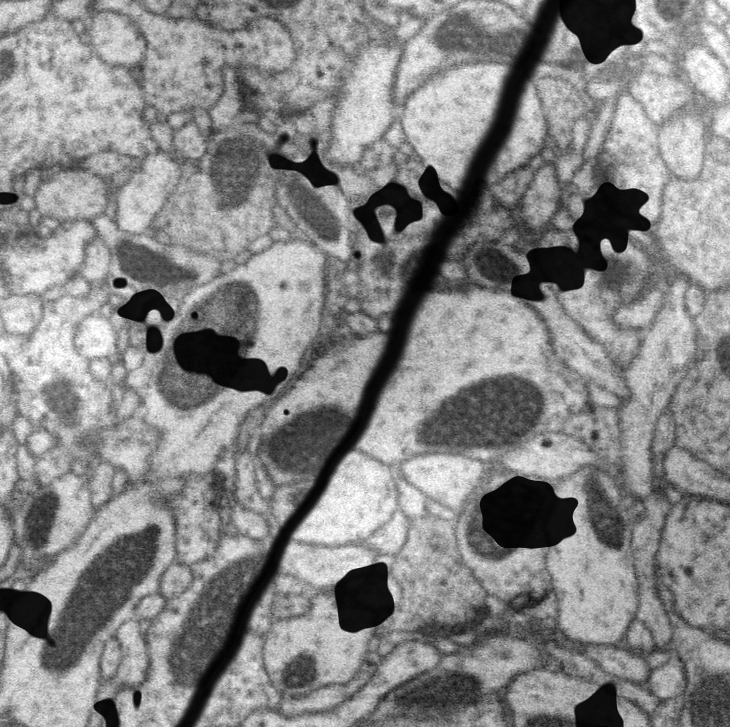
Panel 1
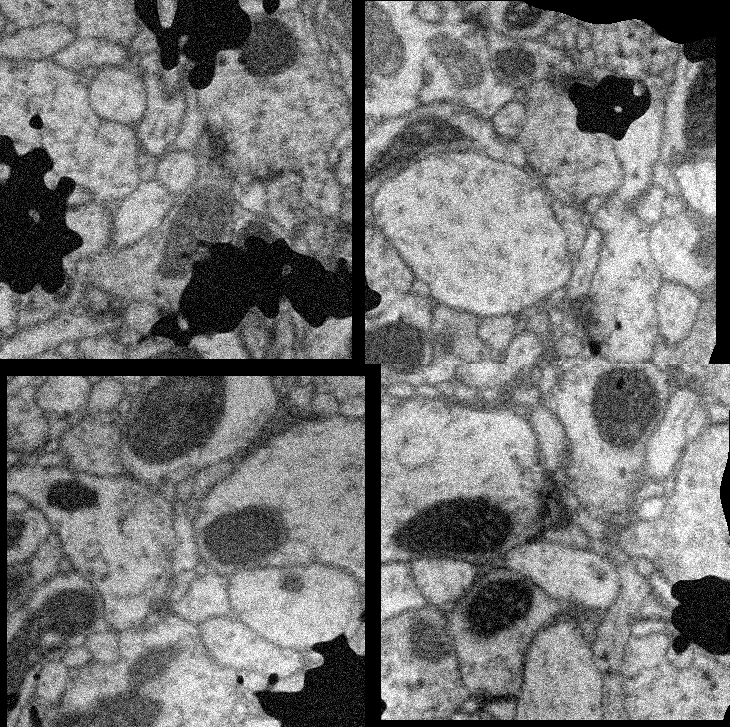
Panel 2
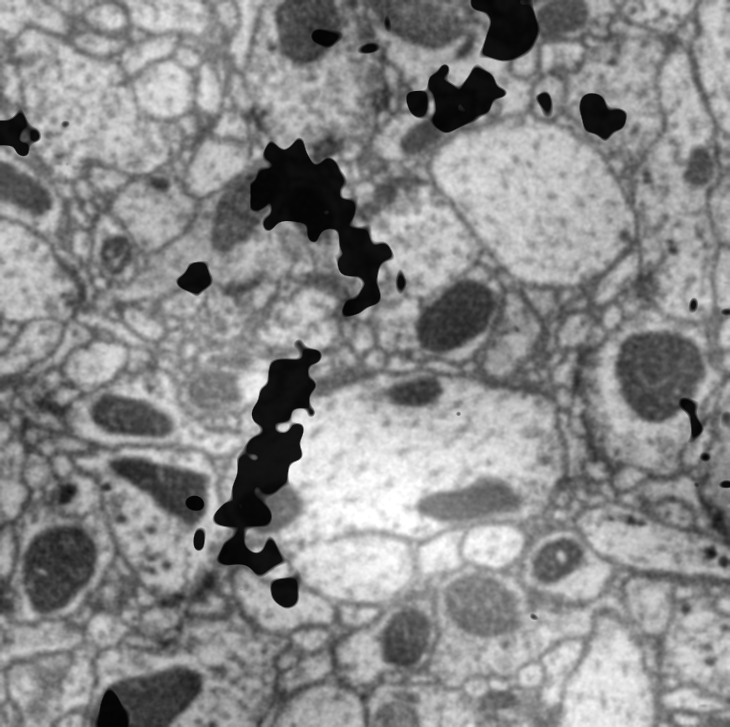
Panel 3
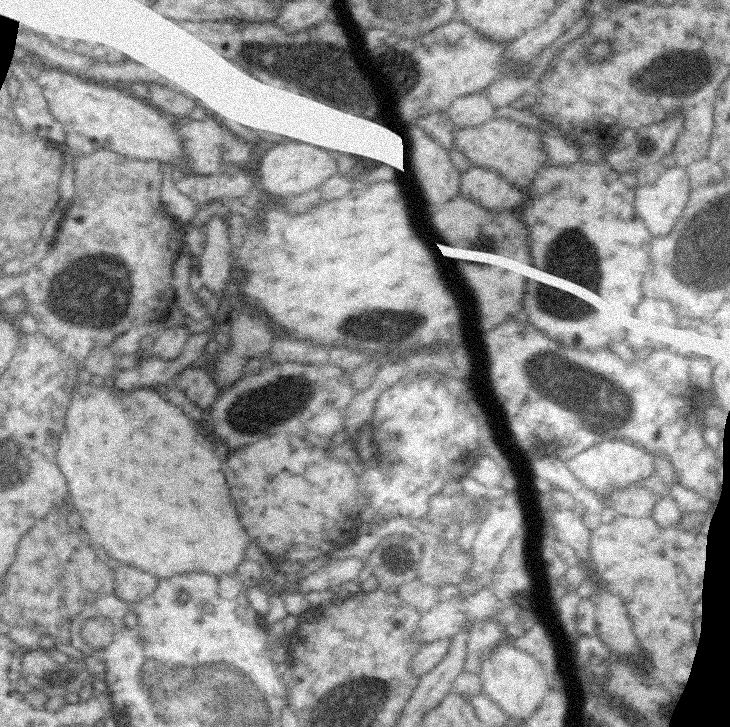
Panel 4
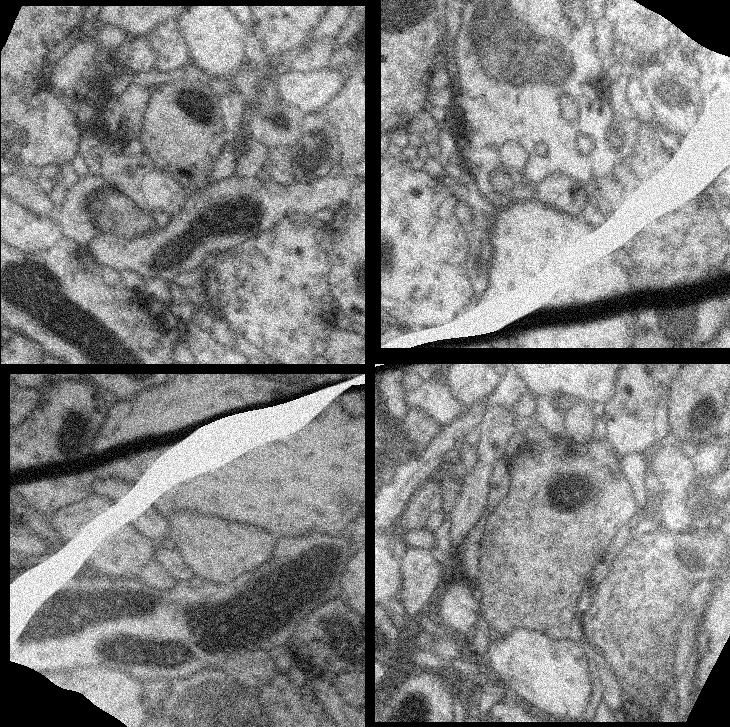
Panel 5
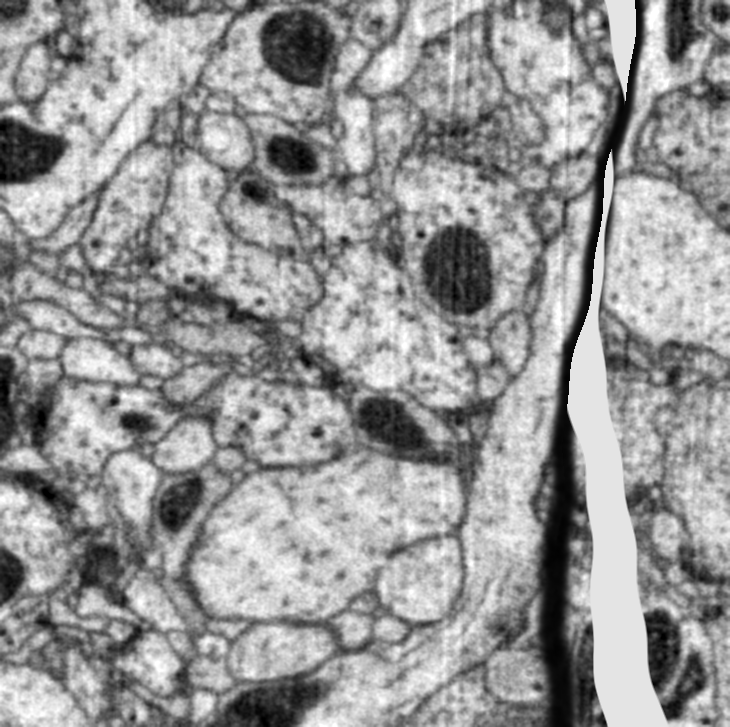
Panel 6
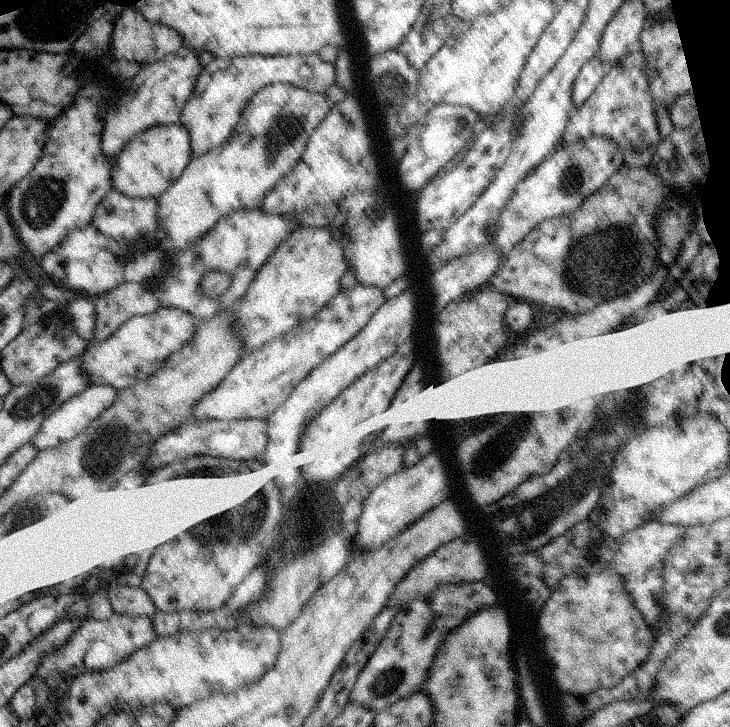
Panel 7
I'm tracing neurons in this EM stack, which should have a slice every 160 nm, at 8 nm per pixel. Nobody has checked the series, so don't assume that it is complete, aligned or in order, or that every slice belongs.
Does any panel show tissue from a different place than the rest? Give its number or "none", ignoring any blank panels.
7

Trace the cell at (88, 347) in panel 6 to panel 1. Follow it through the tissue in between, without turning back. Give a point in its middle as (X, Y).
(95, 339)

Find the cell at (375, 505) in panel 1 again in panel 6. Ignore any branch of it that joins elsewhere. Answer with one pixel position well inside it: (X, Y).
(419, 586)

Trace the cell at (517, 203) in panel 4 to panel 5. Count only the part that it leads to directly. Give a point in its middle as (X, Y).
(150, 523)

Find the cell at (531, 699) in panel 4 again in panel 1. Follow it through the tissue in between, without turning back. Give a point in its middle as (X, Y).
(115, 40)

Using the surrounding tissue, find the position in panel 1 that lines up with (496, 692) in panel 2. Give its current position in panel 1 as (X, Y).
(528, 588)

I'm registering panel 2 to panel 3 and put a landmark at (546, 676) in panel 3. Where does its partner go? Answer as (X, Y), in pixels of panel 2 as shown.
(490, 711)

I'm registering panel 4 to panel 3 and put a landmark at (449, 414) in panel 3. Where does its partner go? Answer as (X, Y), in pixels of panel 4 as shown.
(311, 303)

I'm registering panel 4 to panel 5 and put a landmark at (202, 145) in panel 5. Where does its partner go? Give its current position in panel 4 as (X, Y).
(512, 566)

